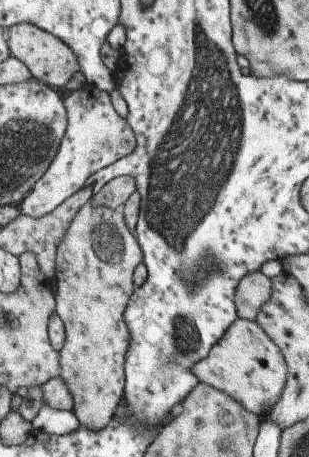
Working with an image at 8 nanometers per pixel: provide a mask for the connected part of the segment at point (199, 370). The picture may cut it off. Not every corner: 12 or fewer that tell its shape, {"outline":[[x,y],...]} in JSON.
{"outline":[[238,318],[191,367],[200,384],[263,415],[287,380],[283,353]]}

